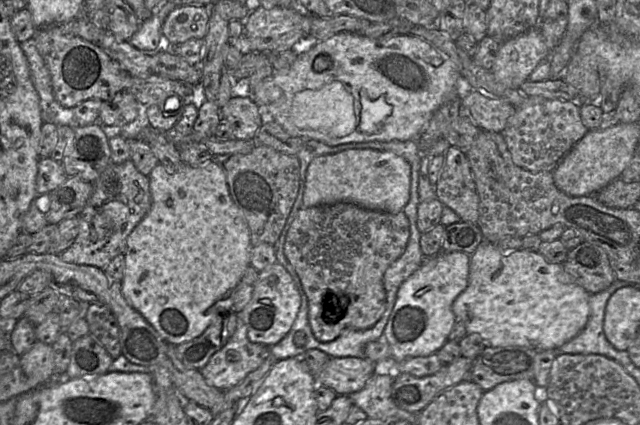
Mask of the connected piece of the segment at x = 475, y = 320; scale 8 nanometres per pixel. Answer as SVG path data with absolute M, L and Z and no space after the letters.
M483 240L470 256L468 285L454 300L452 310L456 320L465 325L467 334L479 334L487 346L557 350L585 327L590 315L590 294L572 282L562 264L550 263L538 252L522 248L502 251L496 244Z

